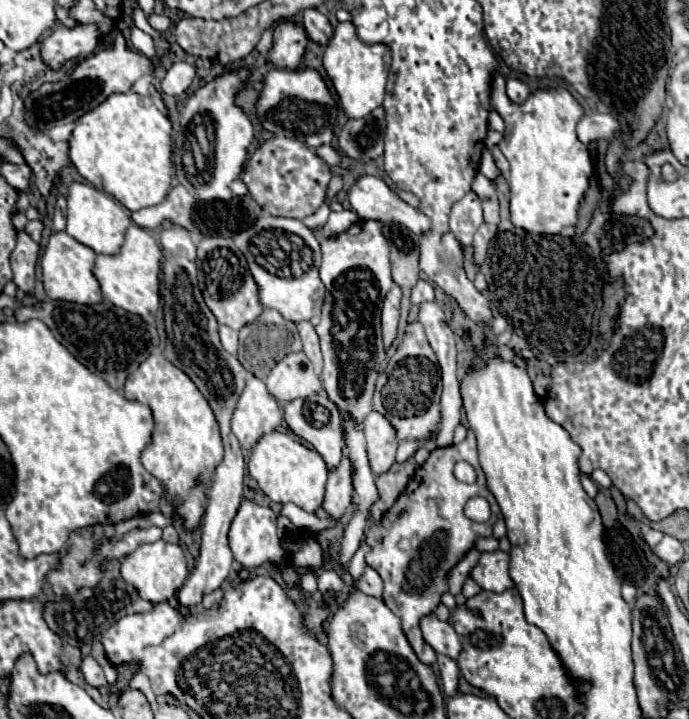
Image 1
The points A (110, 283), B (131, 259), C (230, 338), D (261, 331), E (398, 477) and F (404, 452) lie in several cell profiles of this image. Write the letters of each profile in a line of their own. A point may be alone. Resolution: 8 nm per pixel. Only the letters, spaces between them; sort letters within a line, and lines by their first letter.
A B
C
D
E
F

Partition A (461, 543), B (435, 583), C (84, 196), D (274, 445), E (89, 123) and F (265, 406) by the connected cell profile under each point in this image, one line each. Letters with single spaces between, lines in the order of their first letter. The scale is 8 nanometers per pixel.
A B
C
D
E
F

